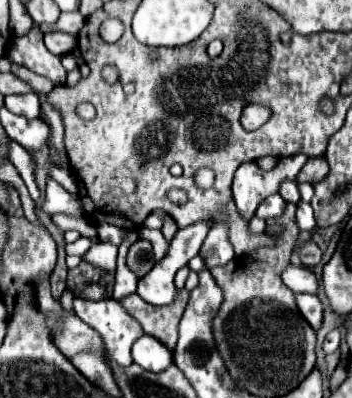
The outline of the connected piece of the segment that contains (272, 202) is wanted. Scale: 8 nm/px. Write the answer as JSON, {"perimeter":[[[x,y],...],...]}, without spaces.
{"perimeter":[[[275,193],[275,195],[269,195],[269,197],[257,207],[257,215],[259,215],[261,219],[271,219],[271,217],[279,217],[279,215],[283,213],[283,209],[285,209],[285,201],[283,201],[283,197],[281,197],[279,193]]]}

